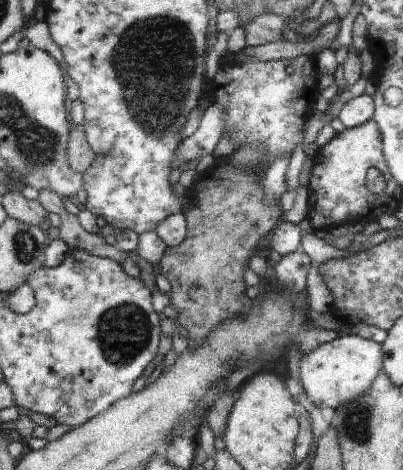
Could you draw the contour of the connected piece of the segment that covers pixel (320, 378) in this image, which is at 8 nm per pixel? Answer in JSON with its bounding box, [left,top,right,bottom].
[293,333,383,409]

